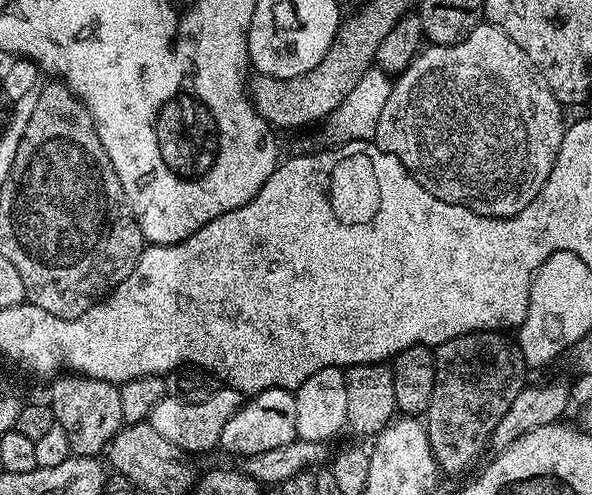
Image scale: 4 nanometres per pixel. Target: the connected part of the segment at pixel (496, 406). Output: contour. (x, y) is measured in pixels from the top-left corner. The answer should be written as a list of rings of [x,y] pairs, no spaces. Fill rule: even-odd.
[[[500,330],[470,332],[435,345],[434,394],[426,413],[426,427],[432,457],[436,459],[441,473],[464,472],[483,454],[484,447],[489,447],[498,422],[502,422],[502,414],[510,410],[510,402],[514,402],[514,398],[518,398],[518,394],[526,387],[527,376],[530,375],[528,363],[524,361],[519,343],[515,339],[507,340],[504,336],[507,335]]]

